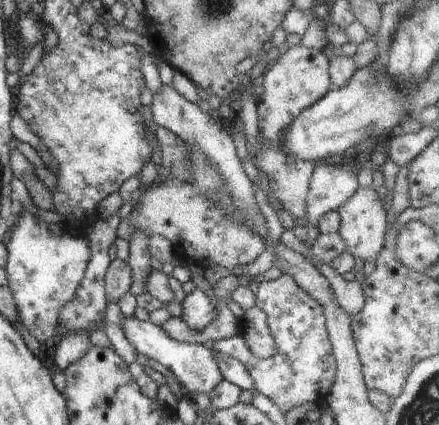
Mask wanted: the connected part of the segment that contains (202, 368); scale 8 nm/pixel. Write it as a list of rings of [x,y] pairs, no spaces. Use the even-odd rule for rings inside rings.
[[[135,315],[122,319],[122,329],[124,329],[126,339],[132,343],[139,353],[146,355],[149,359],[155,359],[172,371],[175,375],[174,379],[181,384],[186,396],[192,398],[197,393],[208,395],[223,380],[213,353],[204,344],[174,341],[162,331],[161,326],[157,326],[150,320],[142,321]]]

